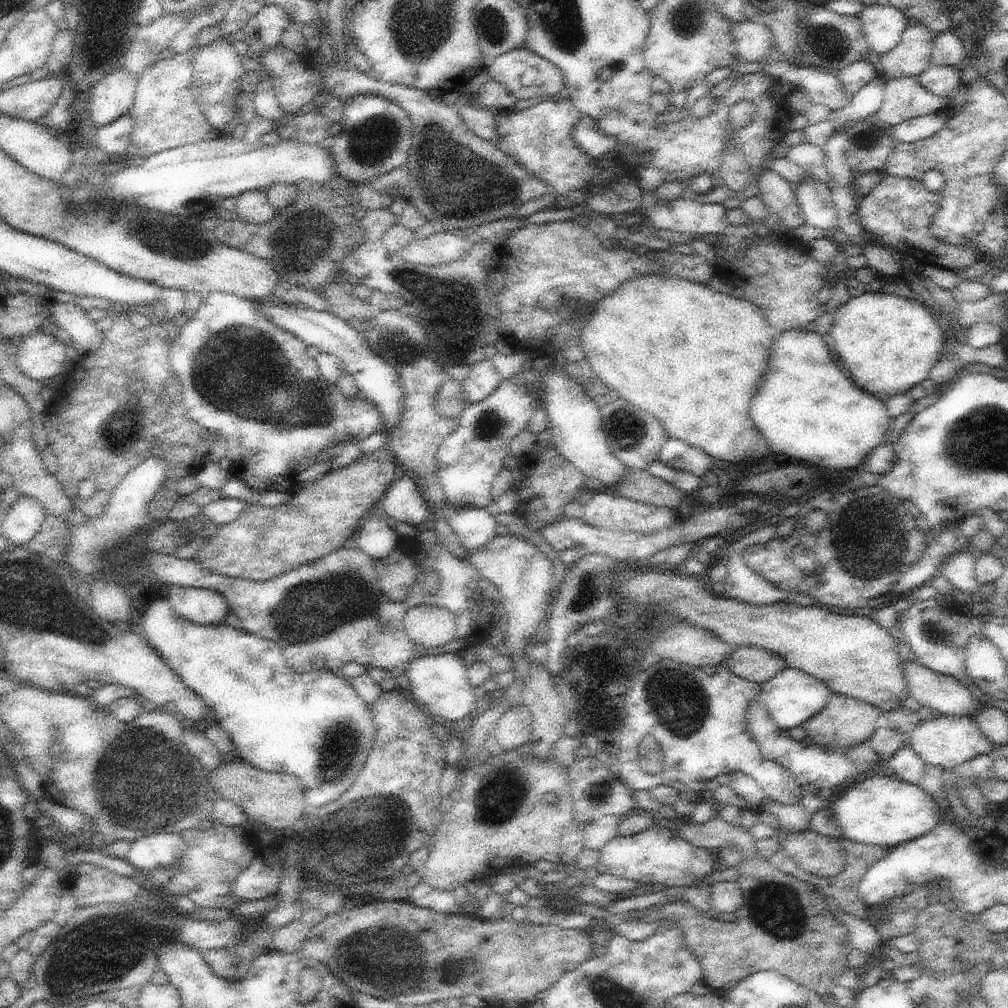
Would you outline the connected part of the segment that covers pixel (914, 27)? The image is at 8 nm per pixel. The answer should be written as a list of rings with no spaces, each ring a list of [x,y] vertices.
[[[911,22],[901,34],[901,42],[881,56],[881,78],[919,78],[933,64],[933,42],[935,36],[927,26]]]

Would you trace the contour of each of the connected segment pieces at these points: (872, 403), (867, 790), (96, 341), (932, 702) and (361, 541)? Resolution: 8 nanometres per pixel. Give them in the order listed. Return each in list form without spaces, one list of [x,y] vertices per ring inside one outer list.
[[[809,328],[809,330],[787,330],[785,334],[781,334],[779,338],[775,338],[775,346],[771,348],[771,360],[769,360],[771,364],[769,364],[769,370],[767,370],[767,374],[763,376],[763,382],[759,384],[759,390],[757,390],[757,394],[755,394],[755,400],[751,402],[751,420],[753,420],[753,424],[757,426],[757,430],[765,436],[765,440],[769,442],[769,446],[771,446],[771,450],[775,452],[775,454],[785,454],[785,456],[789,456],[791,460],[797,460],[797,462],[803,462],[803,464],[807,464],[807,466],[827,466],[827,470],[853,470],[853,468],[857,468],[859,464],[863,464],[865,460],[867,460],[867,456],[877,448],[877,446],[881,446],[883,442],[885,442],[885,432],[889,430],[889,426],[893,424],[893,420],[895,418],[891,418],[889,414],[887,414],[887,408],[885,408],[885,402],[883,400],[879,400],[877,396],[873,396],[873,394],[869,394],[869,392],[865,392],[863,388],[859,388],[855,382],[853,382],[853,378],[839,366],[839,360],[835,358],[835,352],[833,352],[833,348],[831,346],[827,346],[827,342],[823,342],[823,338],[813,330],[813,328]]]
[[[871,776],[849,786],[845,794],[841,798],[837,796],[831,804],[843,838],[869,846],[887,846],[891,850],[935,830],[941,814],[937,800],[919,784],[885,776]]]
[[[75,302],[51,306],[51,320],[57,328],[63,328],[69,334],[71,346],[77,350],[79,358],[95,354],[95,350],[103,342],[105,334],[95,328],[95,322],[89,320],[87,312],[79,308]]]
[[[903,662],[907,690],[921,706],[937,710],[941,716],[975,716],[985,704],[951,676],[937,674],[919,662]]]
[[[373,512],[361,522],[355,536],[357,536],[357,548],[361,548],[373,560],[381,560],[381,558],[389,556],[391,550],[399,542],[399,538],[397,538],[395,530],[391,528],[391,524],[387,522],[387,518],[373,514]]]

